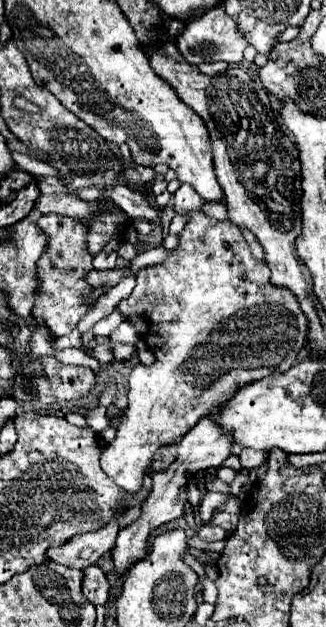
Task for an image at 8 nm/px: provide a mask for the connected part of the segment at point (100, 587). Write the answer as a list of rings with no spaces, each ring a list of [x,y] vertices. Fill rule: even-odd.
[[[89,566],[83,570],[83,594],[85,598],[95,604],[95,606],[103,606],[107,602],[109,596],[109,582],[107,576],[101,572],[99,566]]]

